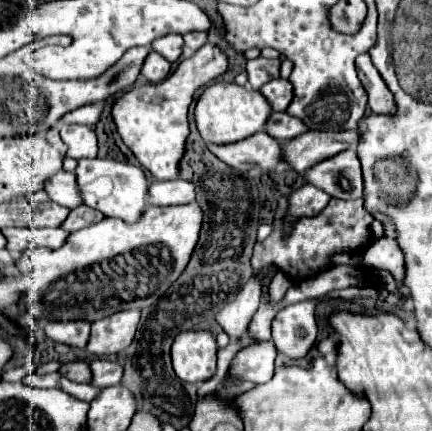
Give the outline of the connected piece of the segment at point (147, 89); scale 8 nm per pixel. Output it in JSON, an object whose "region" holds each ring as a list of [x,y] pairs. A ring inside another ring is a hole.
{"region":[[[211,43],[203,45],[193,57],[183,59],[177,69],[163,79],[163,83],[145,83],[133,87],[115,99],[111,115],[123,143],[133,151],[135,159],[159,181],[177,179],[177,165],[185,151],[185,139],[189,135],[187,109],[193,101],[193,93],[225,73],[227,57]]]}

